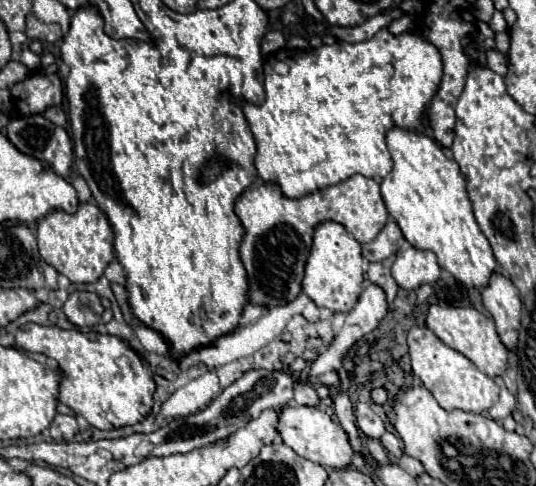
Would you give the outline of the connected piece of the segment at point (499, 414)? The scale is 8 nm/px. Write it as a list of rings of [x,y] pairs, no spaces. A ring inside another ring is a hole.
[[[505,389],[505,391],[501,393],[499,401],[489,409],[489,415],[491,415],[493,419],[505,419],[507,415],[511,415],[511,413],[513,413],[515,405],[517,405],[515,395],[511,395],[511,393]]]

